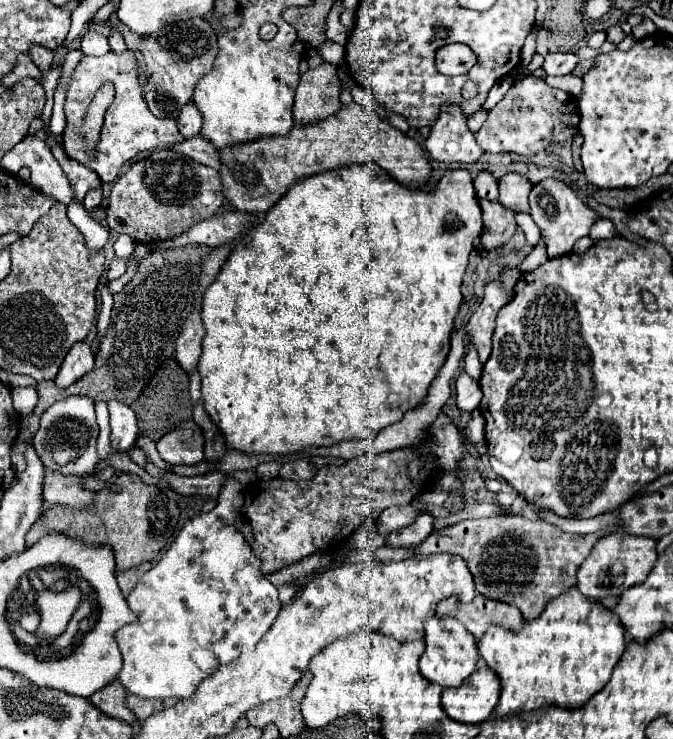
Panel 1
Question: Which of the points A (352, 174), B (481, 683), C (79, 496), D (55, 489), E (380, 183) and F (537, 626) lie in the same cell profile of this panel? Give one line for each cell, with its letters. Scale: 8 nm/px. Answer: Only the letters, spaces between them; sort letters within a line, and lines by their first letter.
A E
B
C D
F

